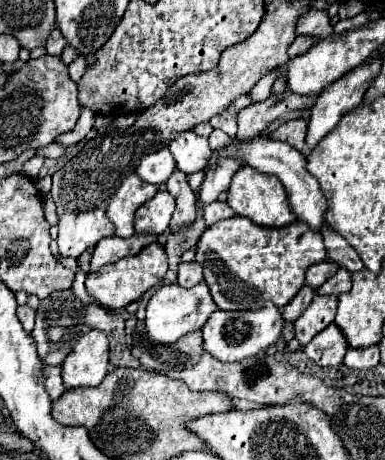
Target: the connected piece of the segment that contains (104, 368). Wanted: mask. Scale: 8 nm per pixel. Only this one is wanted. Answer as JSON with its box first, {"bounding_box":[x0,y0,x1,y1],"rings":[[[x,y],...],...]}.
{"bounding_box":[62,331,108,389],"rings":[[[86,331],[62,363],[66,389],[96,387],[108,373],[108,339],[102,331]]]}

